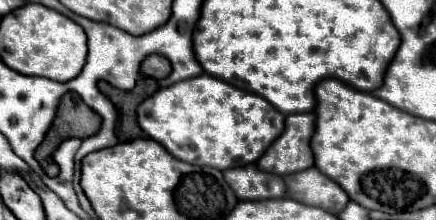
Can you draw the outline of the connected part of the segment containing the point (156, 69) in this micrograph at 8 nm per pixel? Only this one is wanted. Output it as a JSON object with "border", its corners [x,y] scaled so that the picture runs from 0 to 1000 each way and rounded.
{"border":[[[349,245],[330,273],[326,291],[326,327],[335,345],[349,345],[349,355],[381,355],[390,327],[394,327],[394,300],[390,300],[390,273],[367,255],[367,245]]]}

